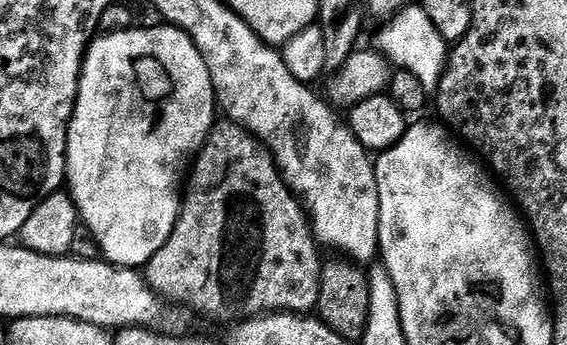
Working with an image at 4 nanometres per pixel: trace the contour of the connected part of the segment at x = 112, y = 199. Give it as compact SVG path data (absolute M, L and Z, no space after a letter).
M170 24L158 25L151 26L148 30L119 28L112 33L103 32L91 42L87 47L87 54L83 57L75 111L71 113L71 122L67 125L67 176L65 182L69 187L69 195L75 202L82 225L87 225L91 229L91 234L95 237L100 252L103 253L100 255L111 265L120 268L146 267L147 261L169 240L179 219L181 183L184 181L185 171L192 165L193 159L199 151L207 145L211 128L217 121L215 89L211 83L209 68L205 64L201 52L196 48L195 41L186 32L177 30Z

